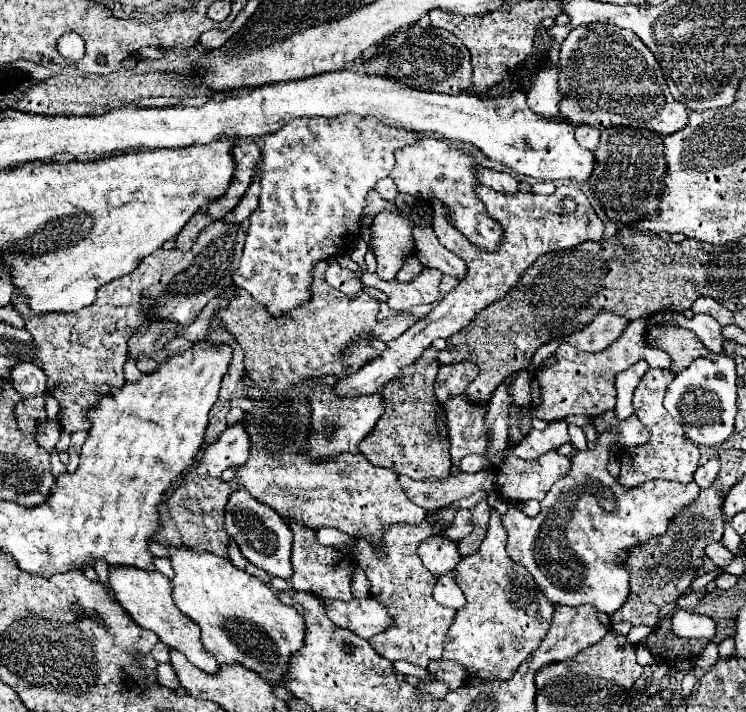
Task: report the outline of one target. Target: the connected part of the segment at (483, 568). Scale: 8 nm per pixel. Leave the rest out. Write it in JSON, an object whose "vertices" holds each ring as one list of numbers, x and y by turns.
{"vertices":[[493,510,487,536,481,544,481,548,473,554,463,558,455,568,455,582,463,590,467,604,457,610,455,620,451,628,447,630,447,636,443,640,443,658,445,660,459,660,467,670,469,676,477,678,495,678,495,680,507,680,515,674,519,664,535,650,539,648,539,640,547,634,547,628,553,618,553,604,535,588,531,576,527,576,525,568,519,568,519,564,513,564,513,560,505,552,505,540,507,532,503,532,503,526,499,524,501,516]]}

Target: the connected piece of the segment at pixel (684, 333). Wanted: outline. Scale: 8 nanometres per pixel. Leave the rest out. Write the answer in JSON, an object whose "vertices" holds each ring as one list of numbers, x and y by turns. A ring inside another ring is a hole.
{"vertices":[[655,326,647,332,647,344,669,352,669,356,673,360,671,370,675,374,681,372,683,368,687,368,695,358,707,356,707,352,709,352,691,330,683,330,683,328]]}

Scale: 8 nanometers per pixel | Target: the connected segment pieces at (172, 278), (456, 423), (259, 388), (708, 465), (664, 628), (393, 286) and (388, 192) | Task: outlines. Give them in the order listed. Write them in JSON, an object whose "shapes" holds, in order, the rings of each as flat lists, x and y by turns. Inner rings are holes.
{"shapes":[[[217,220,199,234,197,242,187,252,155,250,151,256,143,258,131,274,99,288,95,302,77,312,35,316,19,296,13,298,13,308,21,314,25,328,35,338,39,360,47,376,47,392,61,406,59,424,65,434,89,430,91,420,87,412,99,404,107,392,125,384,123,364,127,358,127,342,145,322,169,320,187,326,211,298,233,284,231,276,243,254,245,230,247,222,235,226]],[[465,394,453,396,443,404,451,440,450,474,459,471,459,464,469,454,487,454,489,434,485,426,487,404,475,404]],[[319,262,313,268,313,298,311,304,297,308,291,316,283,316,279,320,267,316,263,306,251,298,251,294,243,288,233,286,235,296,229,300,229,306,213,316,211,324,233,334,235,342,241,346,245,354,245,376,257,382,257,386,245,388,245,398,261,400,261,398,283,398,287,388,301,384,303,380,321,378,321,376,339,376,345,372,345,362,341,360,345,348,349,348,355,340,363,336,377,338,383,342,391,342,401,336,417,318,415,316,395,316,379,322,377,313,379,302,365,292,357,292,355,296,347,296,325,282,327,262]],[[717,458,707,460,703,466,697,468,697,472,695,472,695,484,699,488,709,488,709,484,717,478,717,472,719,472,719,460]],[[665,618,657,630,643,642,651,652,659,654,663,662,673,662,677,658,691,658,691,656,699,656,709,640,687,640,687,638,679,638,671,632,671,620]],[[423,268,423,272,405,284,399,282,383,281,376,273,369,274,363,272,361,281,368,287,377,288,387,296,389,308,411,308,417,304,433,304,439,296,439,282,441,282,441,272,433,268]],[[391,178,381,180,381,182,375,186,375,190,379,192,379,196,381,196,383,200,387,200,387,202,395,202,397,188,395,188,395,184,393,184,393,180,391,180]]]}

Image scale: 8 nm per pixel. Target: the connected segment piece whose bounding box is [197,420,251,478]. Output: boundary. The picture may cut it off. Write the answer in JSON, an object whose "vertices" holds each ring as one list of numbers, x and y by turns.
{"vertices":[[239,420,237,424,229,426,215,444,203,448,205,456,197,466,197,472,219,478,223,470,245,464,249,460,249,450,249,434,245,432,245,422]]}

